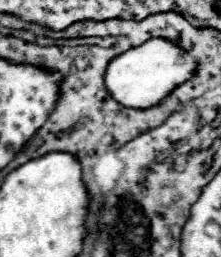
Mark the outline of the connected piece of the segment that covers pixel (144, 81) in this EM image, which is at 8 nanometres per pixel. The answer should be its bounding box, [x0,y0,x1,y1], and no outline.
[106,37,198,109]

